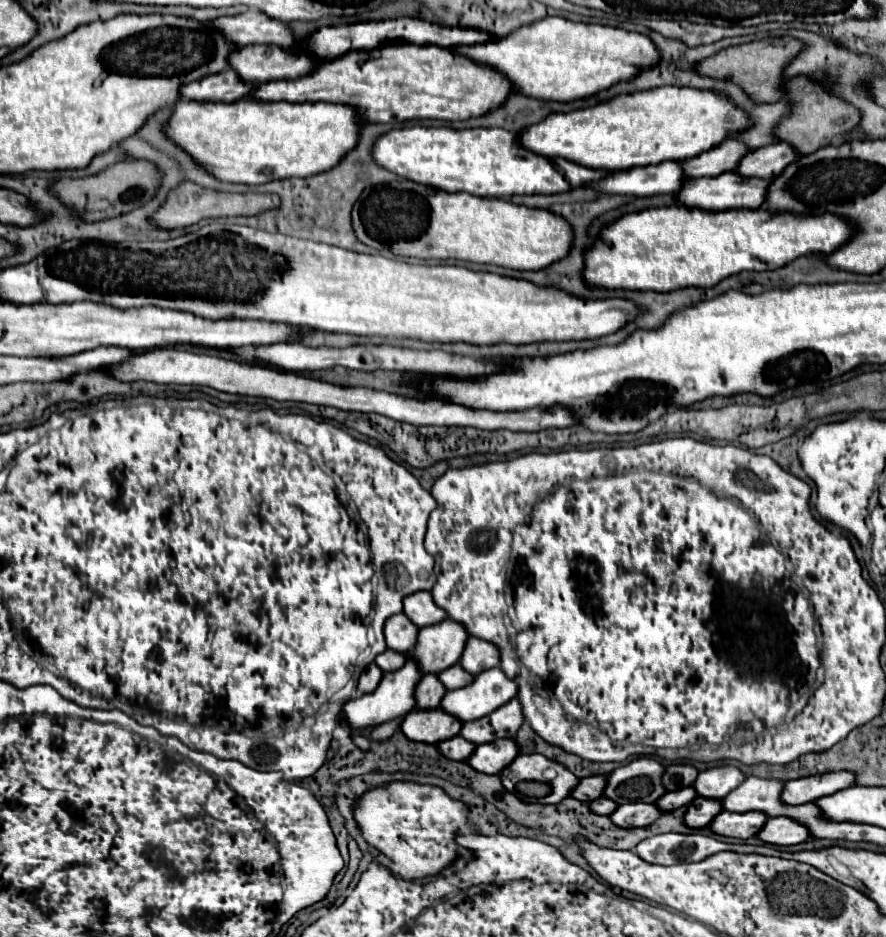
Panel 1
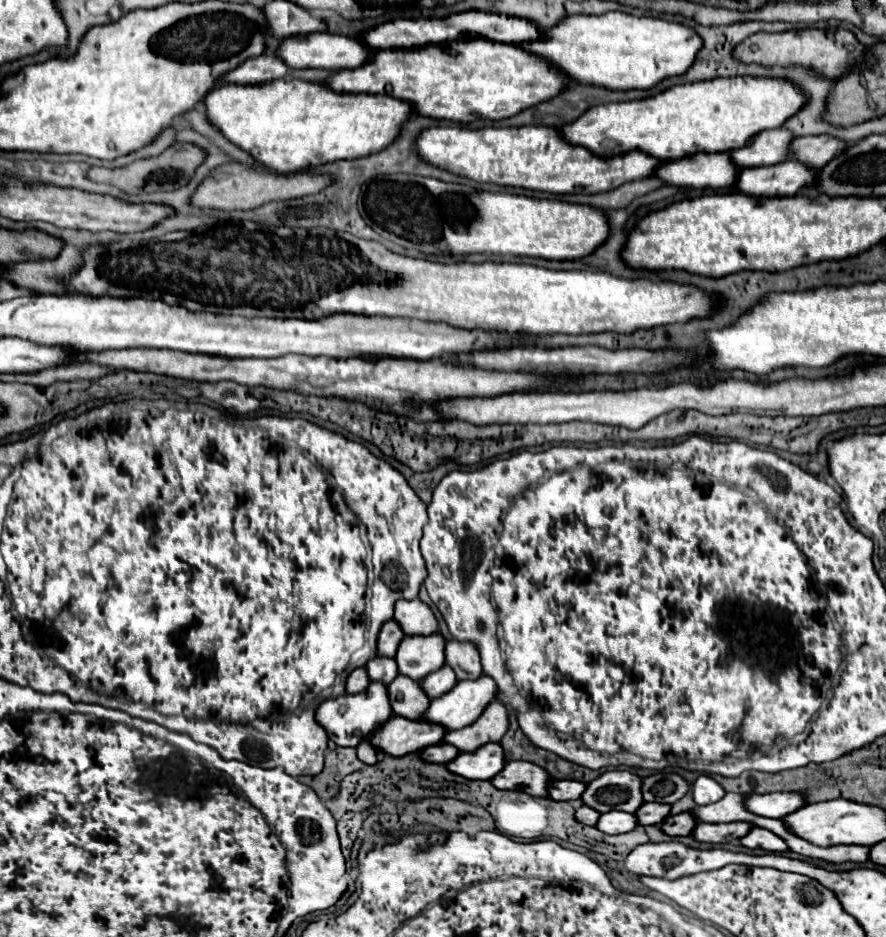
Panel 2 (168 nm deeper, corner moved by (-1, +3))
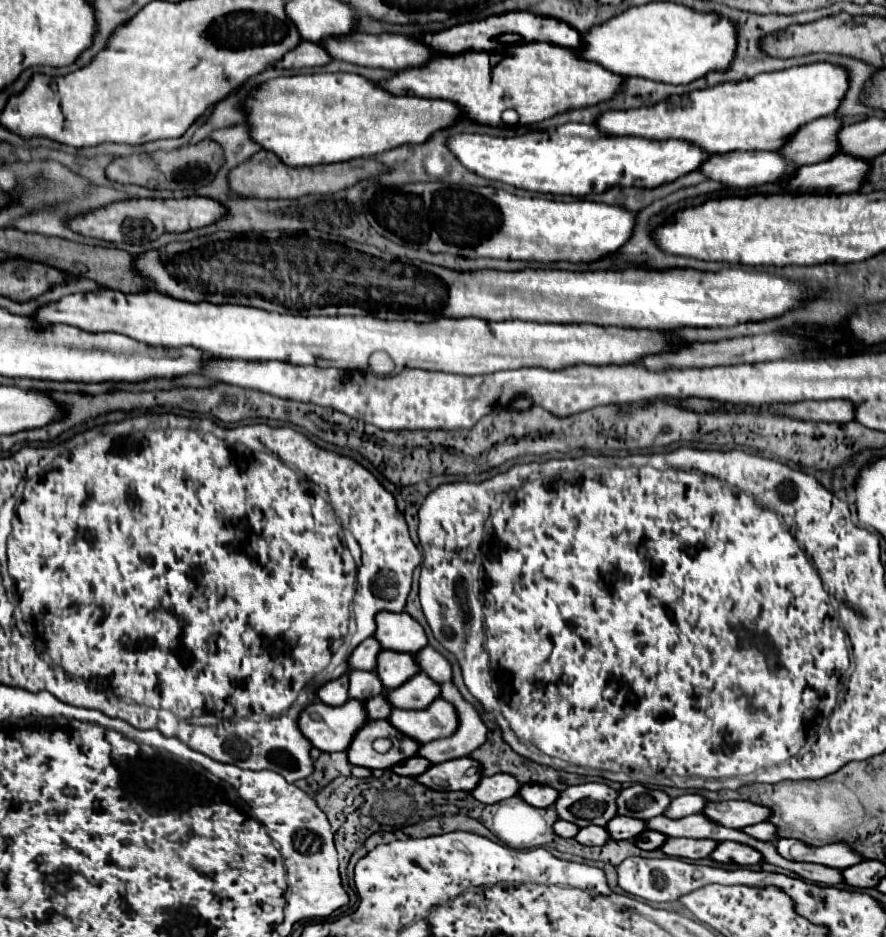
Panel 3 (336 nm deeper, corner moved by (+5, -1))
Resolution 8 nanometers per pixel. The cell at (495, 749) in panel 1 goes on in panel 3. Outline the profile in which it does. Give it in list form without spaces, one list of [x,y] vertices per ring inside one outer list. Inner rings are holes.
[[[467,756],[433,764],[427,772],[417,776],[417,780],[433,790],[473,790],[481,776],[481,764]]]

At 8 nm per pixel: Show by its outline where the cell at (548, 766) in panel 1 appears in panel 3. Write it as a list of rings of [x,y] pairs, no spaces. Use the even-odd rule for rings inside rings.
[[[501,772],[501,774],[481,778],[477,788],[471,794],[483,804],[493,804],[493,802],[515,796],[519,792],[519,788],[521,788],[521,782],[515,776]]]

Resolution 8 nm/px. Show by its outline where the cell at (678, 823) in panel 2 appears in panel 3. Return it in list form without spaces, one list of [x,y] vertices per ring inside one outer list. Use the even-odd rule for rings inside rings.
[[[647,828],[635,838],[635,844],[643,850],[655,850],[655,848],[661,848],[665,840],[667,840],[667,836],[663,836],[661,832],[653,832]]]

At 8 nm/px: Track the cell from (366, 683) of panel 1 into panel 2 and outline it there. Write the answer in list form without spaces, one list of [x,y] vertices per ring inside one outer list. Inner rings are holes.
[[[357,668],[349,674],[345,690],[347,690],[347,694],[357,694],[357,692],[363,692],[367,686],[369,686],[369,678],[367,678],[365,668]]]

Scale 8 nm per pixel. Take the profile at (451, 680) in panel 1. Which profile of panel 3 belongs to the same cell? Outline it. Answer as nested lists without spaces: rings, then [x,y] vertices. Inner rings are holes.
[[[425,672],[415,674],[411,680],[407,680],[403,686],[395,690],[387,690],[387,698],[395,708],[405,710],[423,710],[427,704],[431,704],[441,694],[441,686],[435,684]]]

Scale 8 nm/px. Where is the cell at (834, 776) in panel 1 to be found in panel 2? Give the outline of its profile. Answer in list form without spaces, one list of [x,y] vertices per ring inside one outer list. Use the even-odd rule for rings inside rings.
[[[773,792],[773,794],[749,794],[745,798],[745,810],[765,816],[781,818],[803,806],[803,798],[797,792]]]

